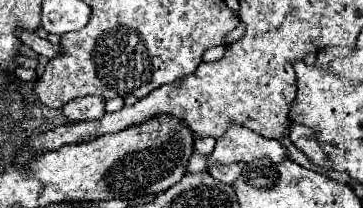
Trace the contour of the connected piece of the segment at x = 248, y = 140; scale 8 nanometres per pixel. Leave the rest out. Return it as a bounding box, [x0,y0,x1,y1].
[208,125,286,165]

